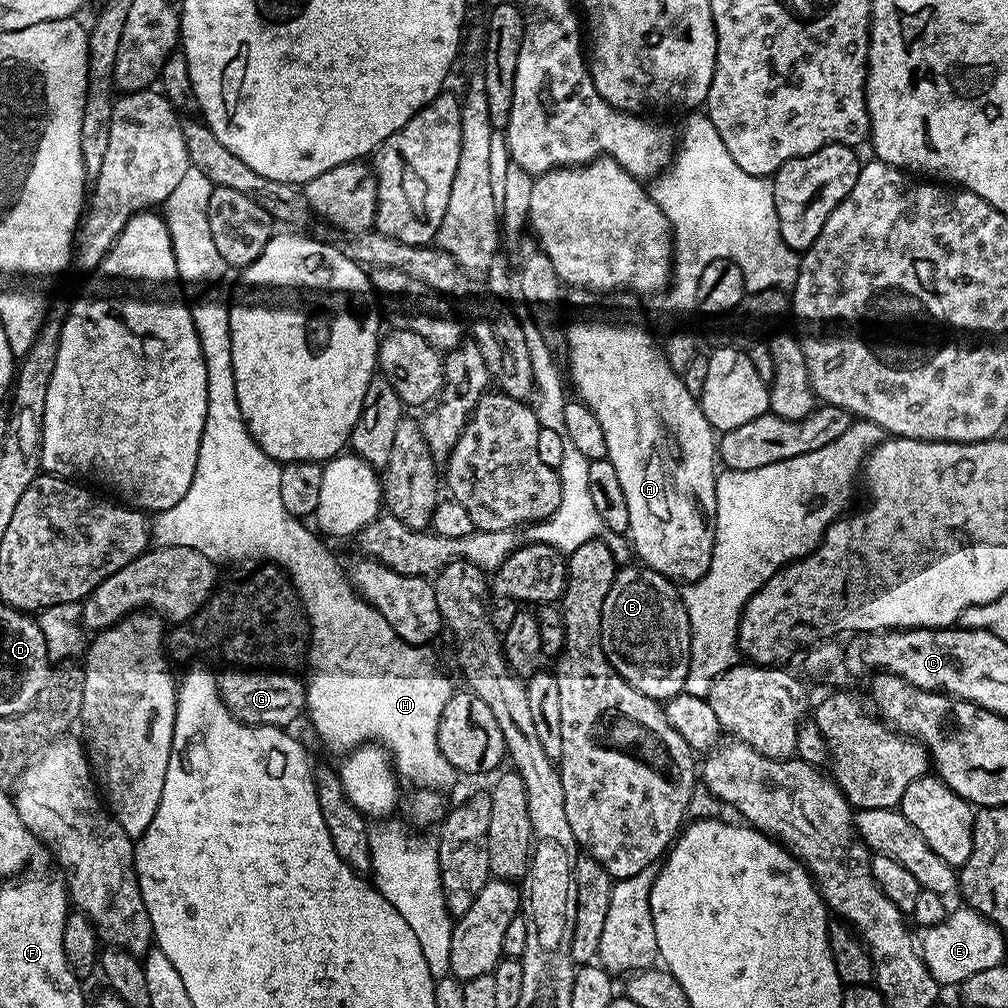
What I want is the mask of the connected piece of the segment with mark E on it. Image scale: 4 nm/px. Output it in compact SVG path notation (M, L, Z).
M963 906L957 912L949 911L941 924L920 928L918 932L918 951L926 970L930 970L937 985L963 985L974 974L990 970L990 966L1004 964L1005 934L996 924L971 906Z

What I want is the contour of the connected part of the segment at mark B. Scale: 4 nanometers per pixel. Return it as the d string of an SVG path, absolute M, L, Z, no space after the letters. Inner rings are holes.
M647 566L635 567L621 567L617 571L610 594L606 594L606 602L602 602L600 641L608 665L627 684L634 686L634 690L638 690L642 695L663 702L684 691L686 674L690 670L692 631L688 621L688 609L678 592L672 589L675 587L668 577Z

